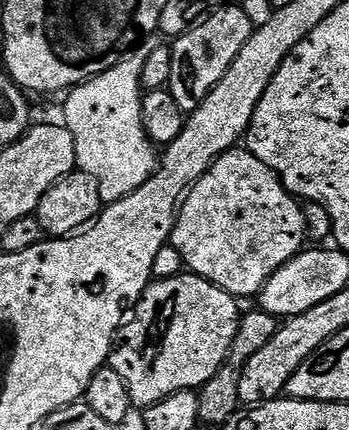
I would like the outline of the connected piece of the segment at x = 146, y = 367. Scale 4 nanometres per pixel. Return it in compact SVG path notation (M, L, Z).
M184 272L178 274L175 278L160 278L152 281L151 285L147 287L145 293L139 298L138 306L134 307L133 314L135 319L128 321L126 325L120 329L114 347L111 351L109 365L115 369L117 376L121 376L121 380L125 380L125 384L129 388L129 396L132 403L136 407L146 408L157 404L161 400L165 400L169 396L173 396L178 390L194 390L198 391L206 382L217 373L223 366L223 361L227 358L227 354L231 350L233 340L239 331L239 320L241 317L240 303L237 301L235 295L225 292L219 286L214 286L209 280L199 277L197 274Z

